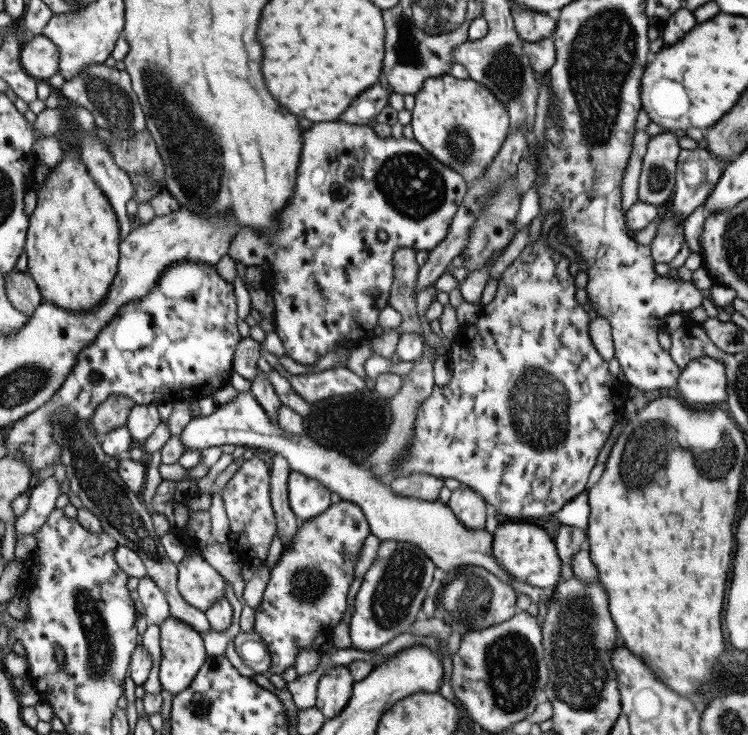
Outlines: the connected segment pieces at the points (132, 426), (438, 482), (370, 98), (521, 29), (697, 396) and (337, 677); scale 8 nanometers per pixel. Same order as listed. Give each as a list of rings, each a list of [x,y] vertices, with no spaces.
[[[134,404],[128,412],[124,425],[133,441],[143,442],[160,424],[156,404]]]
[[[410,474],[405,477],[395,477],[388,480],[390,486],[398,495],[419,498],[425,501],[437,501],[437,494],[443,486],[444,478],[429,474]]]
[[[371,86],[367,92],[359,94],[349,104],[349,114],[341,114],[337,120],[347,124],[367,124],[367,122],[381,112],[381,108],[388,104],[387,90],[382,86]]]
[[[510,6],[512,23],[515,32],[523,41],[533,41],[547,38],[554,31],[556,22],[547,13],[535,12],[521,7]]]
[[[700,357],[680,369],[677,384],[673,388],[687,404],[716,404],[726,400],[724,374],[725,369],[721,362]]]
[[[344,665],[331,667],[318,677],[314,688],[316,691],[314,705],[325,718],[339,714],[349,700],[352,683],[348,667]]]

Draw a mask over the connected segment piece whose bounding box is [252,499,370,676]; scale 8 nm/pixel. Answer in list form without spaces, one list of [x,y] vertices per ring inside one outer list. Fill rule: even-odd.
[[[343,499],[330,504],[321,514],[300,521],[292,542],[283,546],[279,561],[269,568],[261,602],[254,610],[252,630],[259,635],[270,656],[266,676],[280,675],[293,666],[298,650],[312,650],[311,641],[317,631],[329,634],[343,618],[355,562],[369,533],[368,522],[359,505]]]

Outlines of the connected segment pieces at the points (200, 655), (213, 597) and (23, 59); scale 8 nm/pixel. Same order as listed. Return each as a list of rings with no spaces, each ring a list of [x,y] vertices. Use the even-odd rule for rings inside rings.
[[[169,616],[161,622],[158,629],[160,638],[158,681],[161,689],[165,689],[171,695],[174,695],[187,688],[207,654],[204,649],[202,634],[183,621]]]
[[[186,553],[176,564],[176,589],[189,606],[204,613],[224,596],[225,581],[200,553]]]
[[[43,35],[35,36],[21,45],[19,51],[21,68],[36,80],[46,80],[58,69],[58,50]]]

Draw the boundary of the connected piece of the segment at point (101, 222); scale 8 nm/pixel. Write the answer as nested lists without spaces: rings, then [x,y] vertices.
[[[77,149],[62,151],[59,164],[49,169],[41,188],[36,191],[36,205],[28,216],[24,240],[26,270],[35,281],[43,302],[63,308],[71,313],[93,311],[109,290],[118,263],[119,227],[108,198],[97,188],[85,165],[80,161]]]

